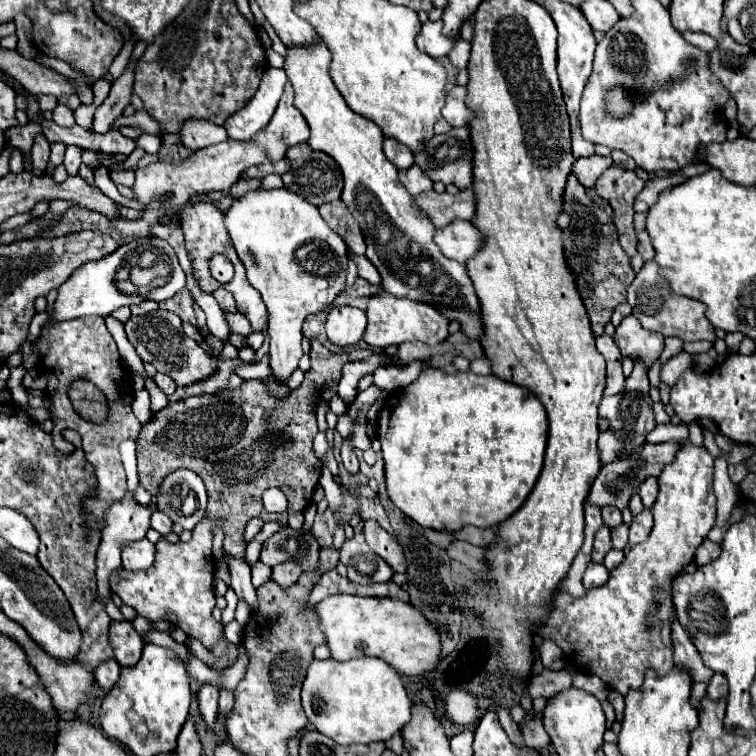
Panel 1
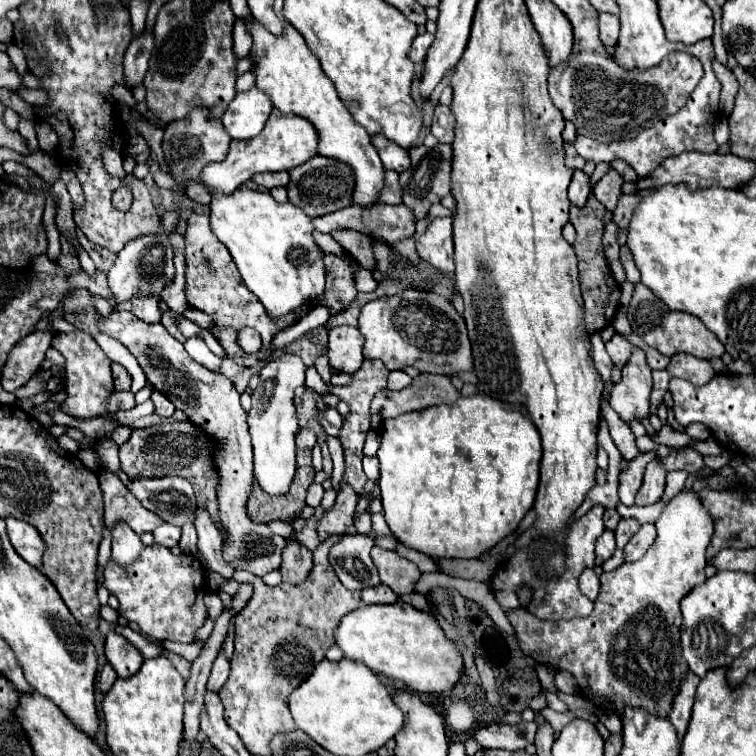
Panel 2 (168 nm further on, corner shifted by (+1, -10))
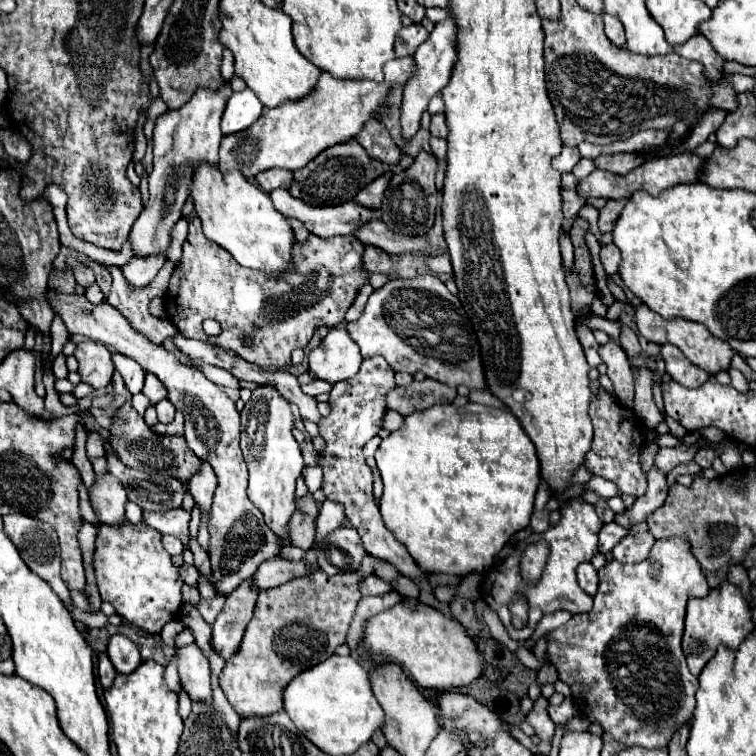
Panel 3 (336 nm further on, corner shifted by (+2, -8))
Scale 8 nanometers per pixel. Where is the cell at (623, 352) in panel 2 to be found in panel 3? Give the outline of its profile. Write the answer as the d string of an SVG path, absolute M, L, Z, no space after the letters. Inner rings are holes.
M614 342L600 346L598 352L600 352L604 364L608 366L608 378L614 386L614 394L618 396L618 400L626 408L632 408L634 386L630 386L632 384L632 368L630 368L630 362L626 358L626 352Z

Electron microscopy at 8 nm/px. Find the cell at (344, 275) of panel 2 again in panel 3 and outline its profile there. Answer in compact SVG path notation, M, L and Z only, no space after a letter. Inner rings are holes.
M192 218L182 258L162 298L164 308L182 336L232 350L260 368L282 368L290 364L294 348L304 348L310 342L316 328L334 328L344 320L358 290L368 284L370 272L362 264L362 252L364 246L350 236L322 240L310 234L306 242L296 242L292 248L294 270L266 278L258 270L242 270L226 250L202 234L200 218ZM206 318L222 326L220 336L206 336L202 330ZM248 334L252 346L244 346Z

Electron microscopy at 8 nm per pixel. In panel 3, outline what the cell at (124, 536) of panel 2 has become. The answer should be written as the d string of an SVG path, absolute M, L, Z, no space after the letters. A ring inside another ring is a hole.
M96 474L94 484L90 488L90 504L98 522L114 524L124 518L126 490L118 478L112 474Z

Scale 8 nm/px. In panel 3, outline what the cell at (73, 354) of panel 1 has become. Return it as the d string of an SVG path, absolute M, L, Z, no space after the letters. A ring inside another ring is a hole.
M94 340L80 342L74 356L80 364L78 374L82 376L82 382L90 384L94 390L104 388L112 380L112 372L114 372L112 354L104 344Z

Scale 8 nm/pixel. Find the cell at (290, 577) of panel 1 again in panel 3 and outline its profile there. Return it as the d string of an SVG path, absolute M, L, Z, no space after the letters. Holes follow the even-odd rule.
M296 510L288 524L288 532L292 536L294 546L302 550L310 550L314 544L314 536L316 536L316 518Z

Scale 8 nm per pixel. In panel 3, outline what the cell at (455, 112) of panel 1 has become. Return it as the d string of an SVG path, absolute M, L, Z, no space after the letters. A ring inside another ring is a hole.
M434 114L432 116L430 134L438 136L438 138L446 138L448 136L448 126L446 126L446 120L444 120L444 114Z

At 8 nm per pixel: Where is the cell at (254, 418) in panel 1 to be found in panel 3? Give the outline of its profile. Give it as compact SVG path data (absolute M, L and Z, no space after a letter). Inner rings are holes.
M126 402L122 408L116 410L114 422L108 428L110 432L110 444L118 452L118 458L134 470L142 470L148 474L166 474L174 476L178 480L190 480L192 474L198 470L198 458L196 454L186 446L186 440L182 436L158 436L154 434L142 416Z

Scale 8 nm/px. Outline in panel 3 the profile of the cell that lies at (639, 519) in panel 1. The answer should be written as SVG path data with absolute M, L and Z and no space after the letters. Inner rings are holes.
M638 532L638 534L628 534L626 538L622 538L612 554L618 562L624 562L624 564L636 564L636 562L642 562L648 558L650 554L650 548L654 544L654 538L650 532Z

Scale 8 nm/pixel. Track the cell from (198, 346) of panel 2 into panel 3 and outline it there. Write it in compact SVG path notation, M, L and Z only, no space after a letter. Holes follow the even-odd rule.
M196 360L196 364L202 366L202 372L206 374L206 378L218 386L224 386L224 388L240 388L238 384L238 378L234 378L230 372L222 370L222 368L216 368L216 366L210 366L210 364L204 364L200 360Z

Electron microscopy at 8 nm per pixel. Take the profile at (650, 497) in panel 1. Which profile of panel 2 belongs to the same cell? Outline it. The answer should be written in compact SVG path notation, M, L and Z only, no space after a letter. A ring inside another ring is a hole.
M653 460L647 464L645 470L645 478L643 478L643 486L637 492L637 506L647 506L647 504L655 504L661 500L663 490L665 490L665 474L663 468L659 468L659 460Z

